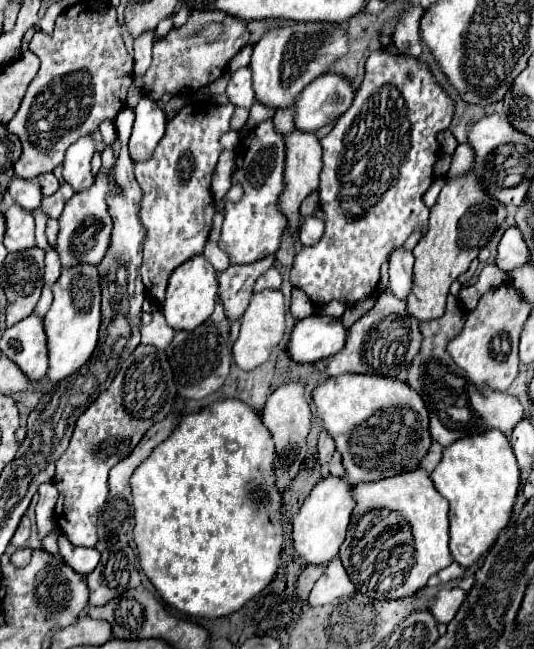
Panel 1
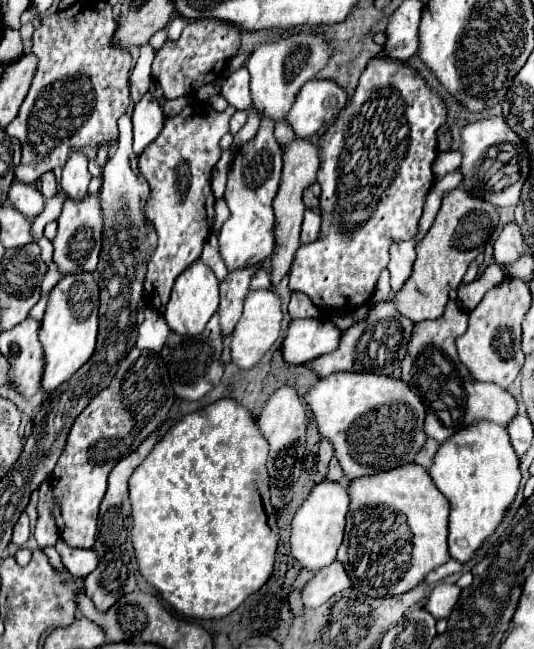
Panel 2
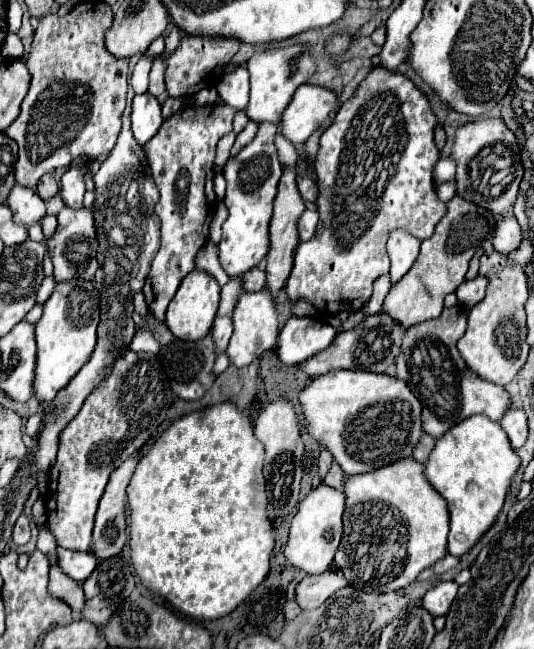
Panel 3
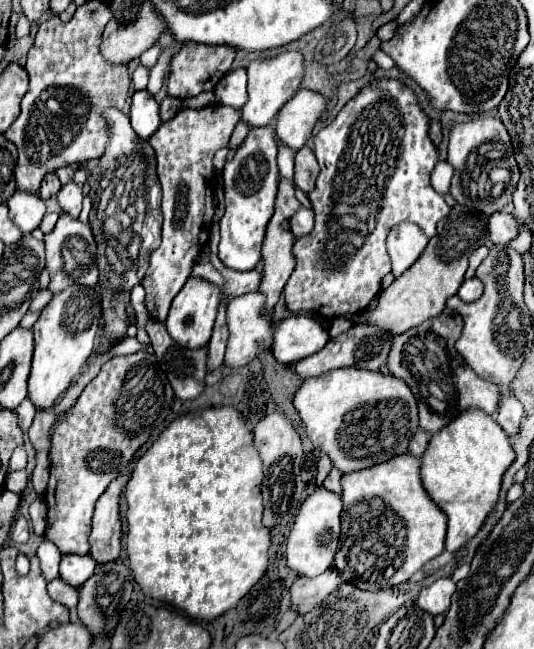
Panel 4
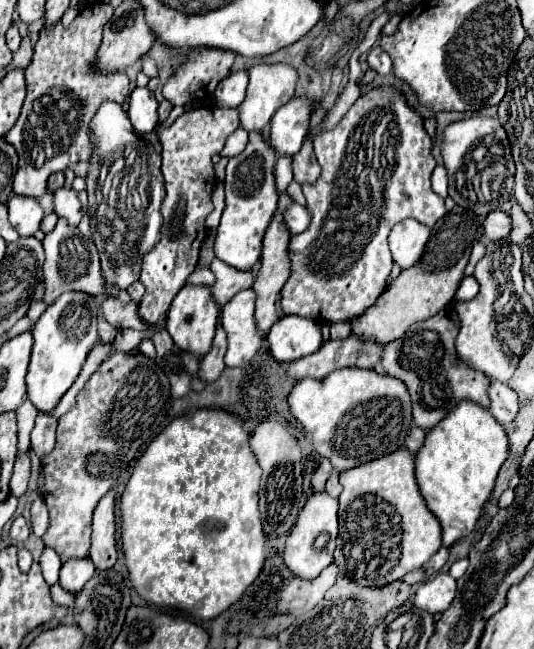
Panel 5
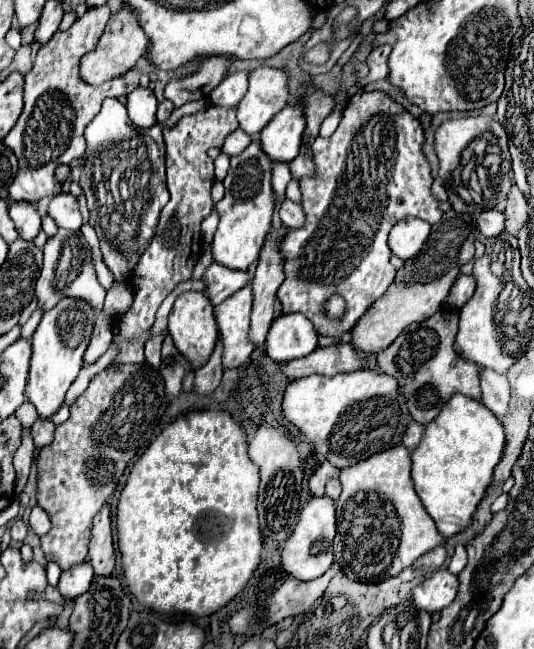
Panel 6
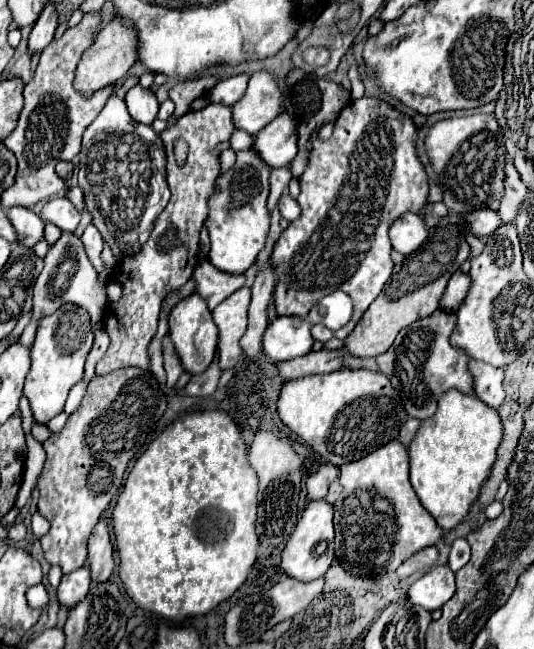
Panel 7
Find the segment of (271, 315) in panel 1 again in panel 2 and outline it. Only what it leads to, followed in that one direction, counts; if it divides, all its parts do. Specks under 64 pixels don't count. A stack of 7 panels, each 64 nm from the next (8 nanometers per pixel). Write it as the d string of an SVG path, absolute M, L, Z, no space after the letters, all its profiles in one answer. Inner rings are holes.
M274 290L250 292L246 296L246 300L244 300L244 312L242 312L242 318L236 324L234 340L230 344L232 362L238 368L244 368L244 370L256 366L264 358L264 354L272 348L272 344L278 340L280 324L282 324L282 302L280 302L280 296Z

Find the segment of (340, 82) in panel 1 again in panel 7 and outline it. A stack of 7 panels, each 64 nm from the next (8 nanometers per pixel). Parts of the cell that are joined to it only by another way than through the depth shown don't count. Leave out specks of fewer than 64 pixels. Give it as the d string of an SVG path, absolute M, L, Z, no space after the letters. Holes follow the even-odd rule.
M282 112L256 134L254 146L270 168L288 166L296 156L296 120Z

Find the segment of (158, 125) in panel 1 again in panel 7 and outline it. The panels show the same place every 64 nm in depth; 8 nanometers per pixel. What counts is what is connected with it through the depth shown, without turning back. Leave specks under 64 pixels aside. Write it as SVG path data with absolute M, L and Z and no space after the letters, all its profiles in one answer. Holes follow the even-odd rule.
M134 86L128 90L126 94L126 106L130 116L140 122L140 124L152 124L156 120L158 114L158 100L156 94L150 88L142 88L142 86Z

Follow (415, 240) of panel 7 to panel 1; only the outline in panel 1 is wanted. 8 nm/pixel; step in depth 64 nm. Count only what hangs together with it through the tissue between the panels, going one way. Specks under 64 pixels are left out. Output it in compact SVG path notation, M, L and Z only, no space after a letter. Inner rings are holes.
M402 248L394 250L392 256L390 256L390 280L388 280L388 286L390 286L390 292L400 298L400 300L406 300L408 292L412 292L412 276L414 276L414 256L412 252L406 252Z

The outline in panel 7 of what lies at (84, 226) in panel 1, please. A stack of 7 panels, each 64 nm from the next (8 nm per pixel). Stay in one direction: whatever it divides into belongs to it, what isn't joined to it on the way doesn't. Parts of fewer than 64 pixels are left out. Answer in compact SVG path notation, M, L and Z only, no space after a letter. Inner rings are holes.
M62 232L58 242L50 246L44 258L44 270L40 272L34 284L34 308L32 308L34 318L40 320L58 310L66 302L80 304L82 308L86 308L92 316L92 324L96 324L106 310L106 286L100 286L96 272L84 252L82 240L72 232Z

